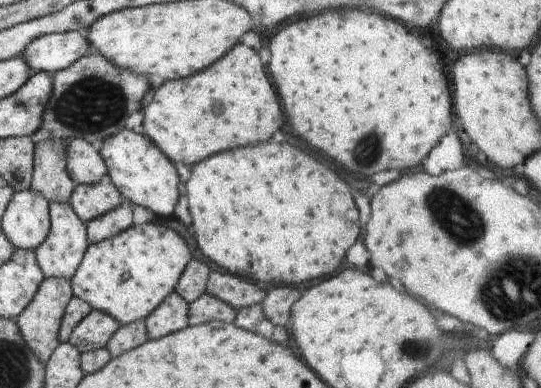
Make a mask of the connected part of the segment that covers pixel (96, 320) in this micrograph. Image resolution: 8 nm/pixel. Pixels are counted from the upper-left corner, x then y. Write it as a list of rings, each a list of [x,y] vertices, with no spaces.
[[[92,310],[72,331],[69,343],[82,355],[85,352],[106,348],[121,326],[110,315]]]

